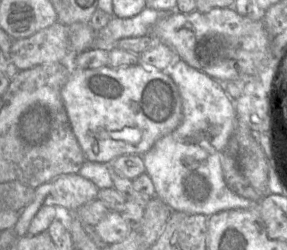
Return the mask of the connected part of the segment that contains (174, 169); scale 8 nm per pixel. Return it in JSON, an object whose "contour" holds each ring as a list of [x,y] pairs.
{"contour":[[[183,60],[175,61],[167,70],[160,71],[166,72],[179,89],[183,119],[174,131],[161,137],[142,155],[145,173],[154,184],[155,195],[173,211],[206,216],[227,209],[257,205],[258,201],[232,191],[222,172],[222,153],[227,149],[237,127],[234,103],[228,96],[229,86],[223,80],[215,80]]]}

